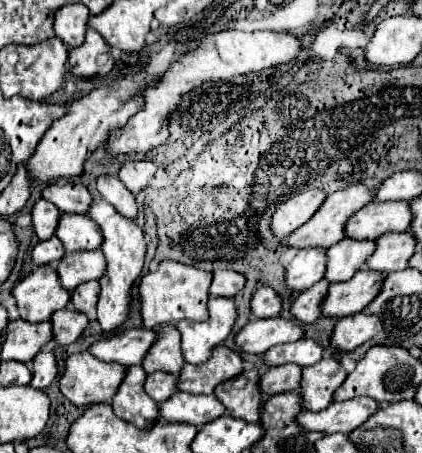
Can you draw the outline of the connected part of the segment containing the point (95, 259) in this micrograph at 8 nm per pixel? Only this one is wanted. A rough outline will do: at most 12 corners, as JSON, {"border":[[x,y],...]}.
{"border":[[101,250],[65,254],[57,264],[61,286],[99,280],[105,272]]}

